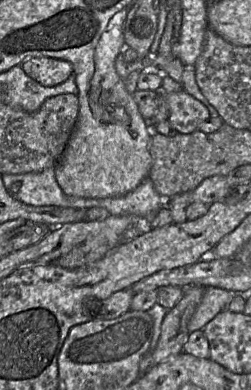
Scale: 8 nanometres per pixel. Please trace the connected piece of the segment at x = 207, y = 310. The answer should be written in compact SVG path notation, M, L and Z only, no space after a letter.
M207 286L204 288L202 300L188 324L189 333L202 330L219 312L227 309L235 292Z

